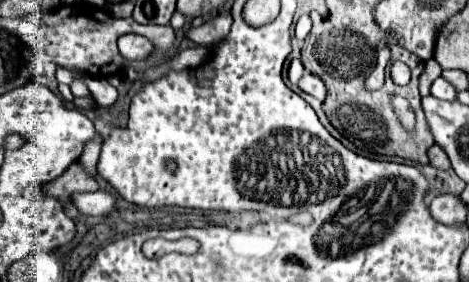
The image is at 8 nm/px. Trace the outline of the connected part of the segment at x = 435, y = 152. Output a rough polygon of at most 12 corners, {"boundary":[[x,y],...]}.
{"boundary":[[437,145],[429,149],[431,165],[437,169],[449,169],[445,151]]}

